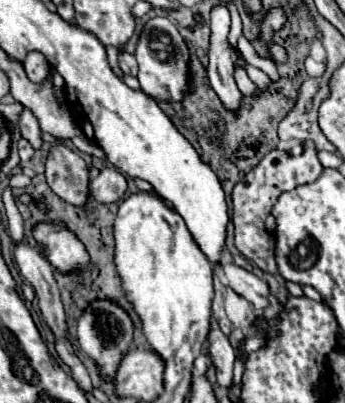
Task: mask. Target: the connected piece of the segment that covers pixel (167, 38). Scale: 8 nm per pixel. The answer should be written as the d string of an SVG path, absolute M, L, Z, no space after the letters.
M155 16L151 18L139 36L139 44L135 50L135 60L139 66L137 80L141 84L141 90L155 100L181 100L183 90L187 86L187 74L189 74L189 52L187 44L177 32L175 24L169 18Z

